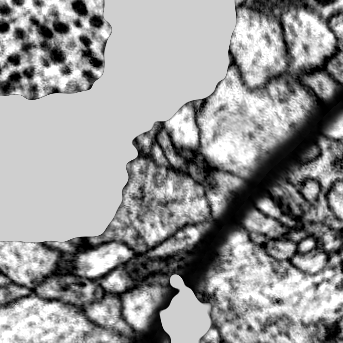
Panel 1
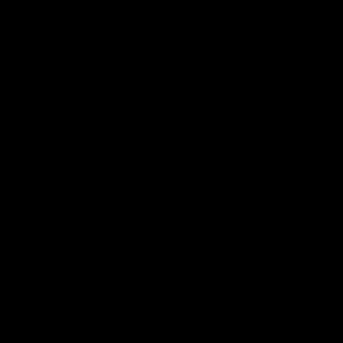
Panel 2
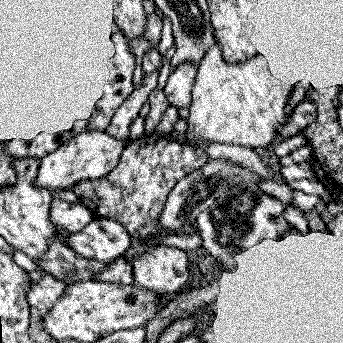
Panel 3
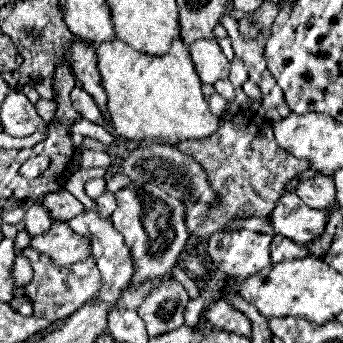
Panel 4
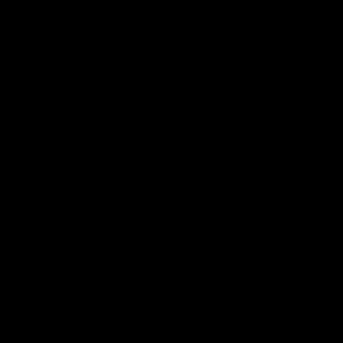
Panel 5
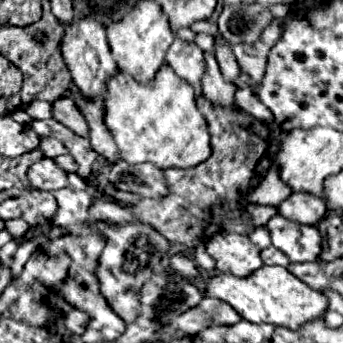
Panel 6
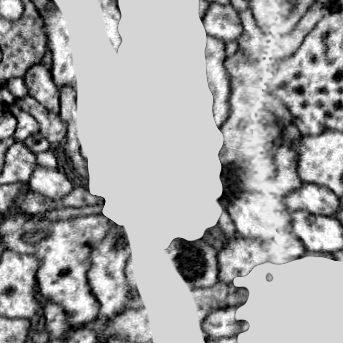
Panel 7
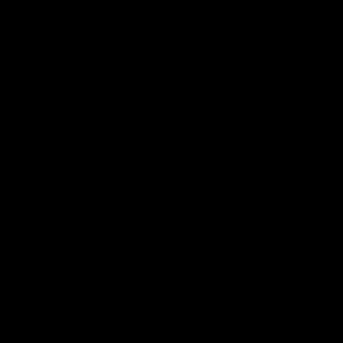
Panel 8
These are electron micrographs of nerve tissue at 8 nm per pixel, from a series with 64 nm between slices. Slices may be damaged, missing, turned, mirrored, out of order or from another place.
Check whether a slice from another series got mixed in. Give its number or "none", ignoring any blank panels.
none

